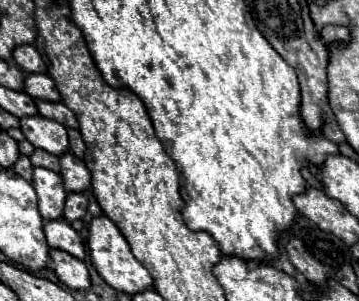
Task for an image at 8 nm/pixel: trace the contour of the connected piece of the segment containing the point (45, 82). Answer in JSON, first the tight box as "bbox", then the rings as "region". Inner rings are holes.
{"bbox":[25,73,61,103],"region":[[[31,73],[25,79],[25,91],[33,97],[33,99],[43,99],[43,101],[51,101],[51,103],[59,103],[61,95],[53,83],[53,79],[45,73]]]}

